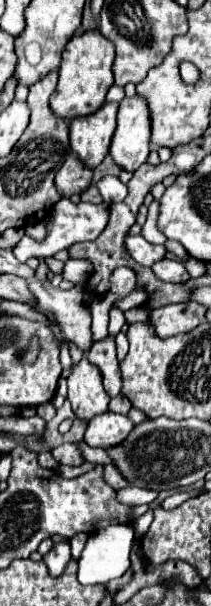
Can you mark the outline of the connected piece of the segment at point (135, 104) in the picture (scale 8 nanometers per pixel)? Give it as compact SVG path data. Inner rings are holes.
M134 96L124 98L118 110L118 126L110 144L110 156L116 166L136 172L150 154L150 118L146 104Z

